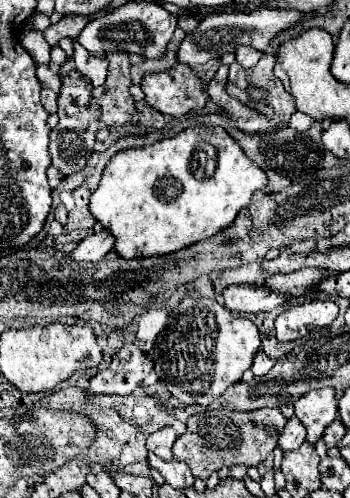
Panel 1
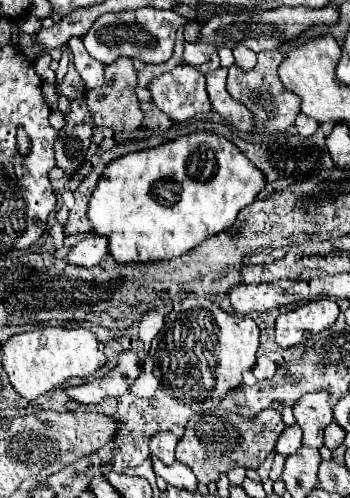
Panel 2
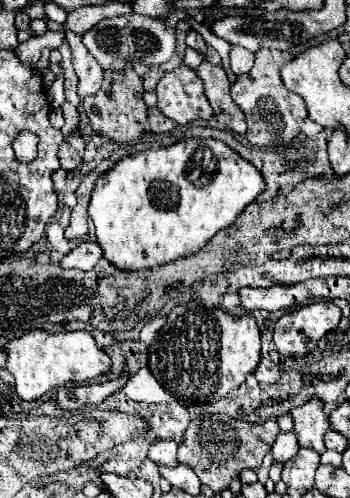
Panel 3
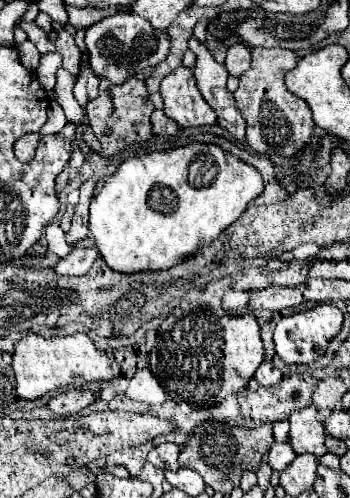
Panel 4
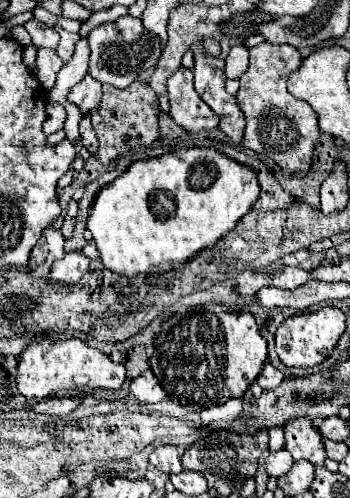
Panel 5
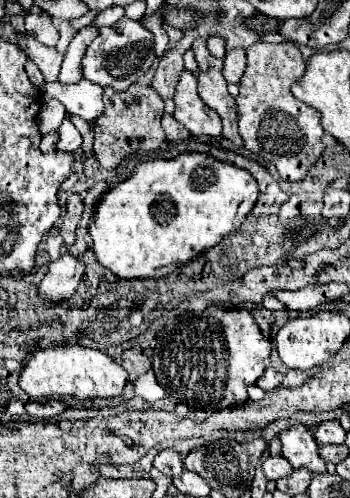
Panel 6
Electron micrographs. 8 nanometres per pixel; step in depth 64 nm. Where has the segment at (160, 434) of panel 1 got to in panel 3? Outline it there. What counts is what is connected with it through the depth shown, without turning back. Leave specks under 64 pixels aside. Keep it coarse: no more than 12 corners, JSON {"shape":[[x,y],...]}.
{"shape":[[154,440],[148,458],[156,464],[176,466],[174,440]]}

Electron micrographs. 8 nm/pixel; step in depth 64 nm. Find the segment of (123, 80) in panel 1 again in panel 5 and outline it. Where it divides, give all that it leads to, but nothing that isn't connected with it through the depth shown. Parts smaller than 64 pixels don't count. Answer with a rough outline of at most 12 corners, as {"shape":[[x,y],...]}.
{"shape":[[134,80],[102,84],[90,114],[110,164],[158,138],[158,96]]}

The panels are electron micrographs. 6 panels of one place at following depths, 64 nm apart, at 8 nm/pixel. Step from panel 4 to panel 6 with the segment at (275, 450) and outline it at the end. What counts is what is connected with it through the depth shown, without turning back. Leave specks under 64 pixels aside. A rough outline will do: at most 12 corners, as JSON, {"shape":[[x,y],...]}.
{"shape":[[268,456],[262,464],[268,480],[284,478],[292,466],[284,456]]}

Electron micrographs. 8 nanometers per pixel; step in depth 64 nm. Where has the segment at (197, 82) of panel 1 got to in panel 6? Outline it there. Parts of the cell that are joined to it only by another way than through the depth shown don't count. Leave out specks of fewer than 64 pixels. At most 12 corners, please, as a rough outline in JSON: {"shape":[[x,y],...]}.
{"shape":[[180,74],[174,118],[194,136],[220,136],[220,116],[196,92],[196,76]]}

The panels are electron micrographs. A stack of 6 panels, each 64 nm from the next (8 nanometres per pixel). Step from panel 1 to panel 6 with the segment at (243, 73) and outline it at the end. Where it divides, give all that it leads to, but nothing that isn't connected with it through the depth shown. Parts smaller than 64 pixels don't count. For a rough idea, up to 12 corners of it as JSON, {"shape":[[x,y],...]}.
{"shape":[[256,42],[236,96],[244,148],[298,182],[324,150],[290,84],[292,42]]}

